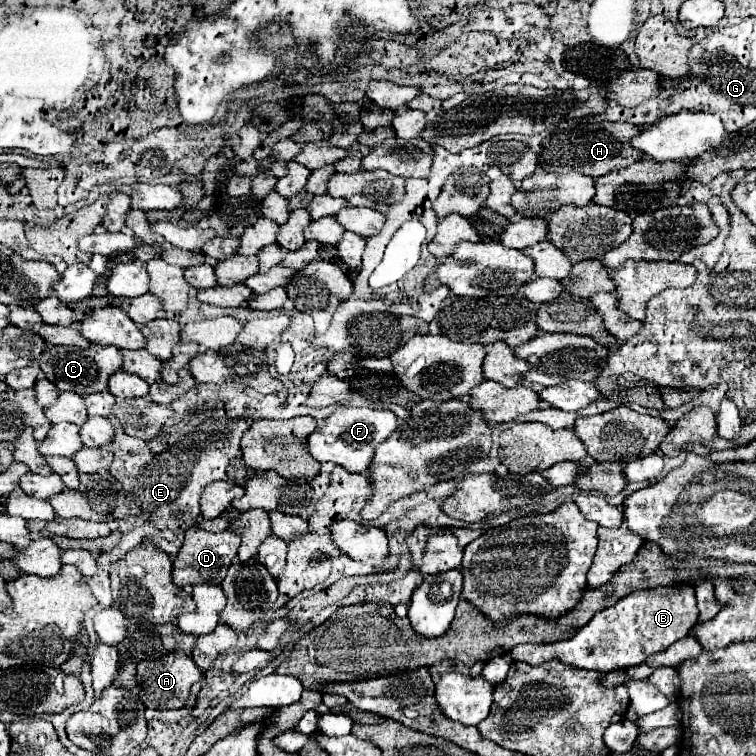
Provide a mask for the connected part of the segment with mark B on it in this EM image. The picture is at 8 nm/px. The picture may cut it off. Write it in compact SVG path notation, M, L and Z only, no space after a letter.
M680 583L670 587L656 587L634 591L622 597L616 605L596 613L590 623L580 627L572 639L548 643L548 645L516 645L510 651L514 661L528 665L542 665L548 661L560 661L580 669L596 669L602 673L632 667L642 663L650 653L666 649L670 643L684 639L698 621L698 607L694 599L694 585Z

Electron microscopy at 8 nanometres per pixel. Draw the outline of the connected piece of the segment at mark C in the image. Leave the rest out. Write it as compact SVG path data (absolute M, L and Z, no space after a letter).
M92 345L88 349L78 349L78 347L48 347L42 353L42 359L38 359L40 369L46 373L46 379L52 381L60 391L74 391L78 395L88 395L88 393L98 393L108 389L108 379L116 371L122 371L122 353L118 347L98 347Z

